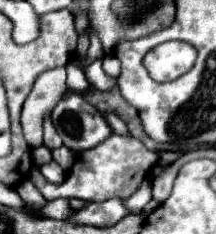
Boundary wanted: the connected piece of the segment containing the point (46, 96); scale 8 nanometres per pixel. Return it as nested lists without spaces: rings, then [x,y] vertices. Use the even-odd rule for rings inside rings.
[[[65,68],[52,69],[34,82],[34,88],[22,108],[24,138],[32,148],[42,146],[42,118],[46,112],[50,112],[56,106],[56,102],[65,92]]]

